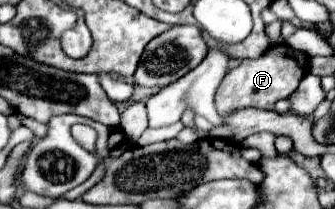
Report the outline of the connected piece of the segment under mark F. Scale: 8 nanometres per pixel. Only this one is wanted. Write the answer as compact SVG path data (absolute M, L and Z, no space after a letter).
M285 43L269 47L257 59L241 59L237 67L229 69L229 73L223 77L215 93L217 111L225 117L229 111L235 111L237 107L273 109L275 101L289 97L297 89L299 81L307 73L307 65L309 65L309 57L303 51L295 51Z

